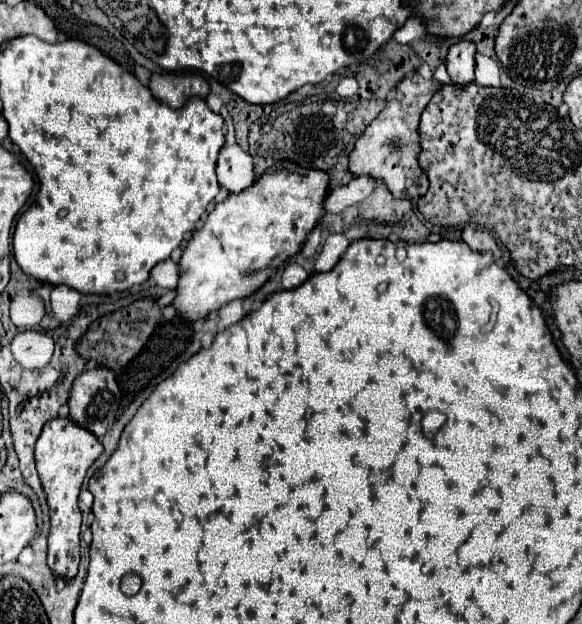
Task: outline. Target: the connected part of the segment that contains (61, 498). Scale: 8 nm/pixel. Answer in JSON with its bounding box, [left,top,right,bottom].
[36,417,102,577]

